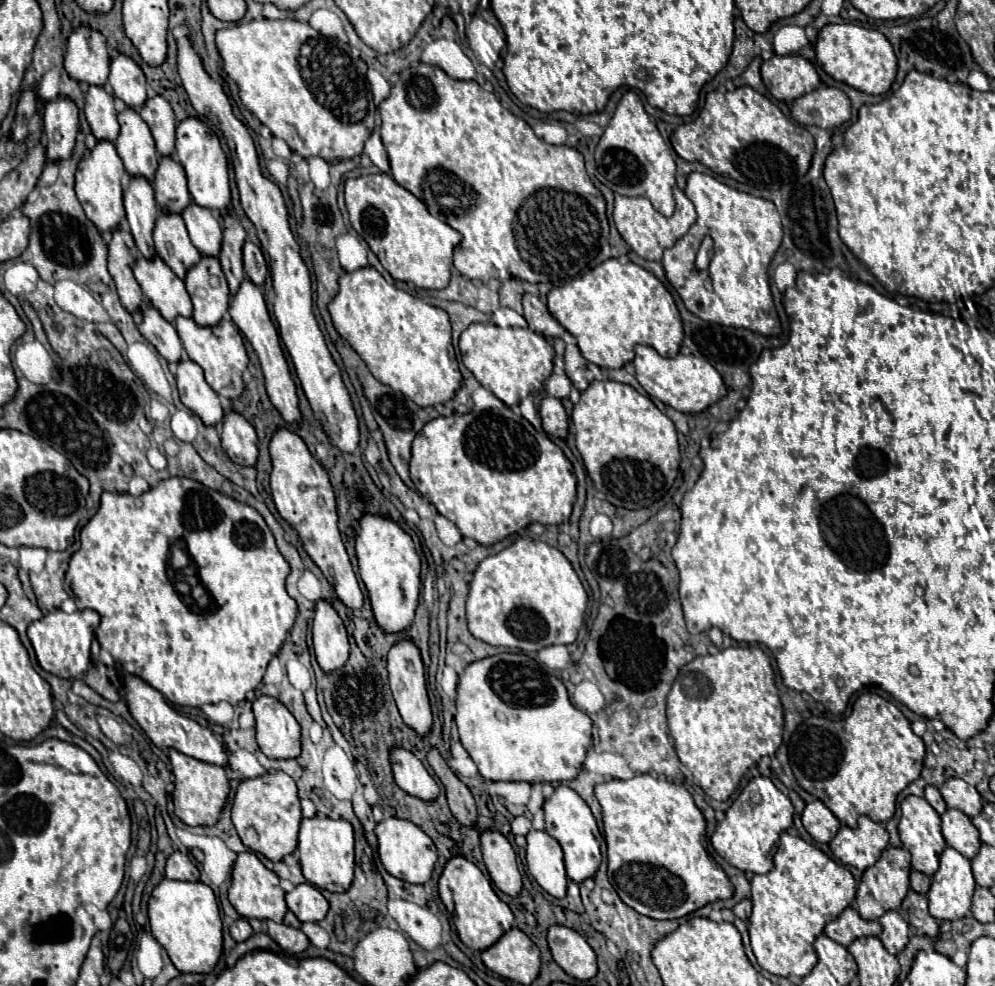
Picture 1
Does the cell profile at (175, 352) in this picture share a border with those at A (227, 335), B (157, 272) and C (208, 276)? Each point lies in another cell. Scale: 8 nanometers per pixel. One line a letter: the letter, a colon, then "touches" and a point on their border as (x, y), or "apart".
A: touches (179, 338)
B: touches (159, 312)
C: apart

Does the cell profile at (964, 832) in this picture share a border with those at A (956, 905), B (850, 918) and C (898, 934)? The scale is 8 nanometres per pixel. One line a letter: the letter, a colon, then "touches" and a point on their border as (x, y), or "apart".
A: touches (959, 852)
B: apart
C: apart

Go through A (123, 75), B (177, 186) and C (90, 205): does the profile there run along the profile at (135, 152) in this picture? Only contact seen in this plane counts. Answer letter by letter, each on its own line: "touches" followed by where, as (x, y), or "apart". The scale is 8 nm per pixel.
A: touches (133, 107)
B: touches (156, 168)
C: touches (119, 156)

